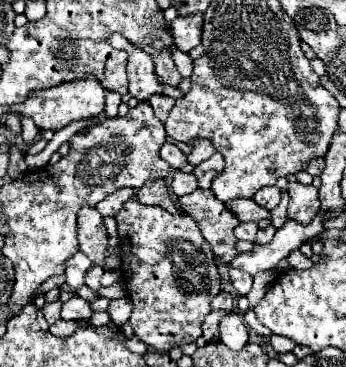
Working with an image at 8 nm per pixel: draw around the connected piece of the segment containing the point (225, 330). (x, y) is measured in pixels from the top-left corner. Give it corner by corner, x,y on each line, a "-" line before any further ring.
226,314
220,320
220,342
232,350
240,350
248,344
248,328
238,314

